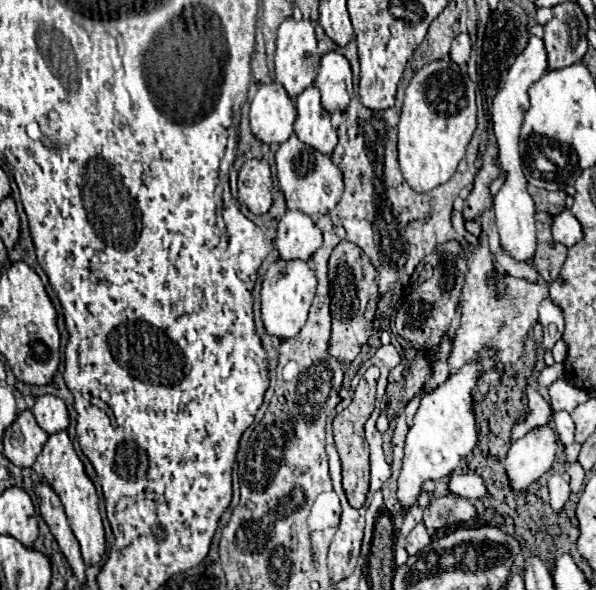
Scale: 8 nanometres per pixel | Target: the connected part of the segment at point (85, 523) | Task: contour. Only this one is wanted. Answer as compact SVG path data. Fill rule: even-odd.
M56 432L54 436L48 438L46 448L42 448L42 452L36 460L36 470L52 486L52 490L58 494L58 498L64 506L64 512L68 516L70 528L80 542L84 562L86 564L100 564L100 560L106 552L106 538L104 538L102 518L98 512L98 494L96 494L92 480L84 472L84 464L78 458L78 454L76 454L66 432Z

